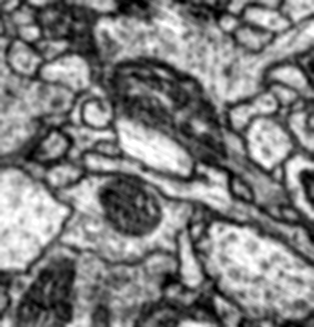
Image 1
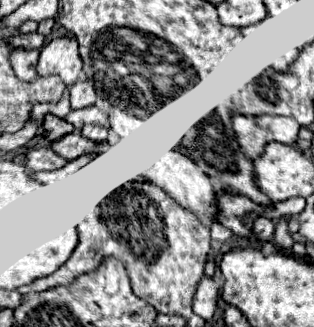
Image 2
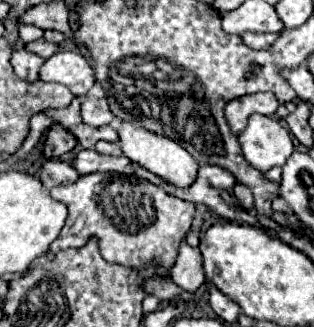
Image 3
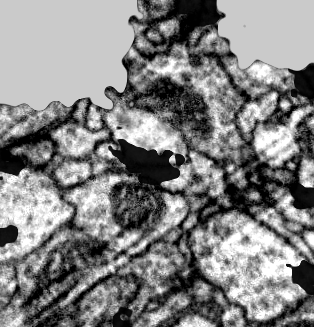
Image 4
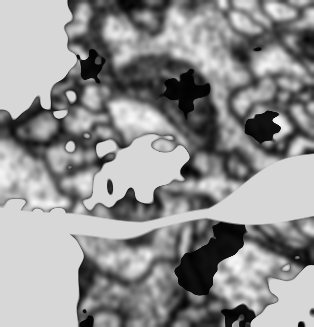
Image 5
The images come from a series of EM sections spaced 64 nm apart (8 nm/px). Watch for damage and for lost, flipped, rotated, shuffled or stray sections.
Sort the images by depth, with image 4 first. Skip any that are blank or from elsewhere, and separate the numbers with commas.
4, 5, 1, 3, 2

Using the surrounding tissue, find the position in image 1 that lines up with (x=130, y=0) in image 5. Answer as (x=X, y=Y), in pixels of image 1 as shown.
(x=131, y=6)

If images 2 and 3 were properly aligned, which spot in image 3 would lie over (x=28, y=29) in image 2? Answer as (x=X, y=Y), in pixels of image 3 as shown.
(x=33, y=35)

